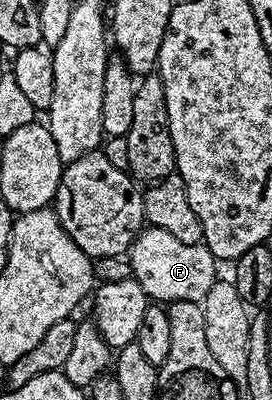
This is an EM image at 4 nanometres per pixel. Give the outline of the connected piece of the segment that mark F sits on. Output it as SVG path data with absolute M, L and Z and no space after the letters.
M152 225L139 230L138 237L130 245L129 258L129 273L140 284L140 288L144 288L147 299L158 304L180 300L201 303L208 296L212 284L220 278L219 263L206 245L184 244L181 240L176 240L176 236Z

